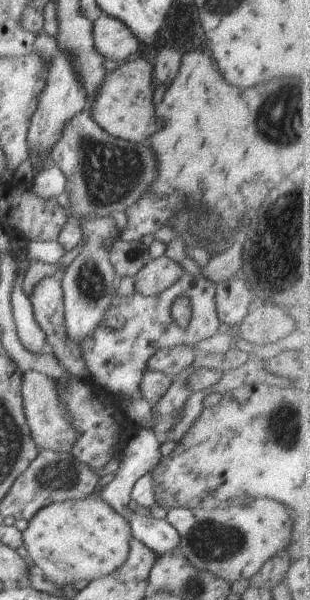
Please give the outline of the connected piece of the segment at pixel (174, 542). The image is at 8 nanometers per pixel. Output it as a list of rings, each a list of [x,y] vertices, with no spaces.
[[[133,514],[129,522],[132,537],[147,545],[157,556],[173,551],[181,543],[179,531],[167,520]]]

